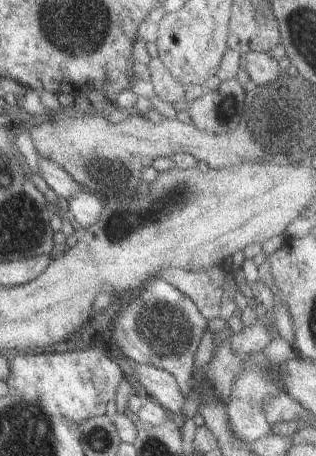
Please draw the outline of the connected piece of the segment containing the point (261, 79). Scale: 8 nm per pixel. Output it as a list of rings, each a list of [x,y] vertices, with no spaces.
[[[248,51],[240,54],[239,68],[244,69],[257,86],[268,85],[284,73],[279,68],[279,61],[268,52]]]

